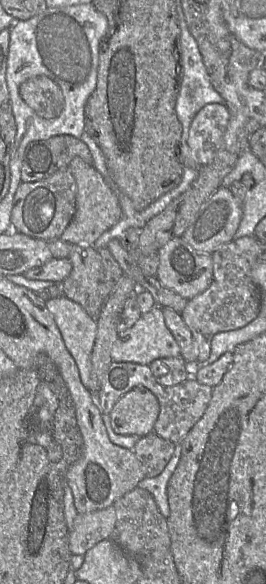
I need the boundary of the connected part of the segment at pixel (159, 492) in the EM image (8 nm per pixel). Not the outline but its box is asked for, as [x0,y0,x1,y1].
[138,443,181,518]

